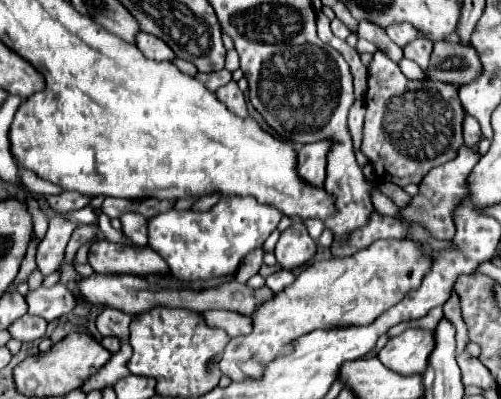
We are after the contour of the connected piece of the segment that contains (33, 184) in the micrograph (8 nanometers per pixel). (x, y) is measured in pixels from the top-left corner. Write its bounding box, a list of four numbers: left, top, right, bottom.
[19,166,63,195]

